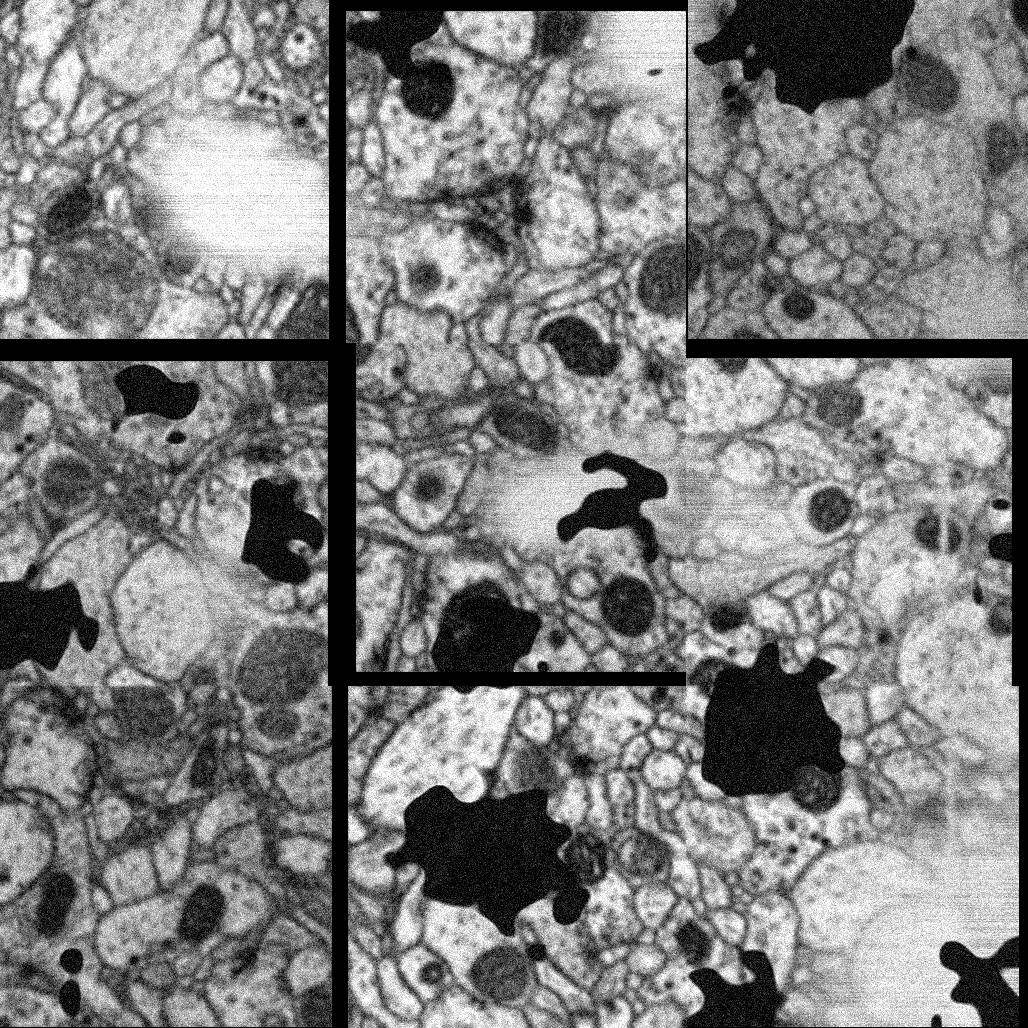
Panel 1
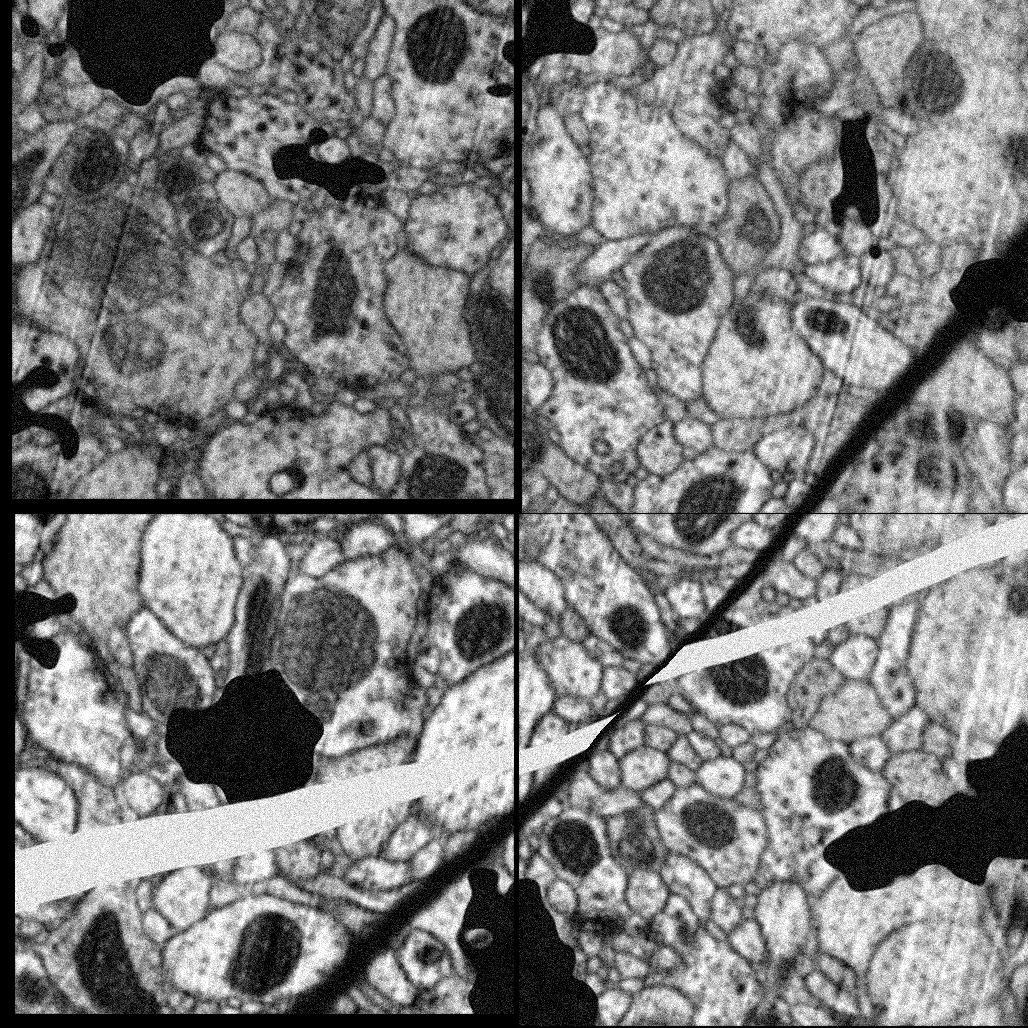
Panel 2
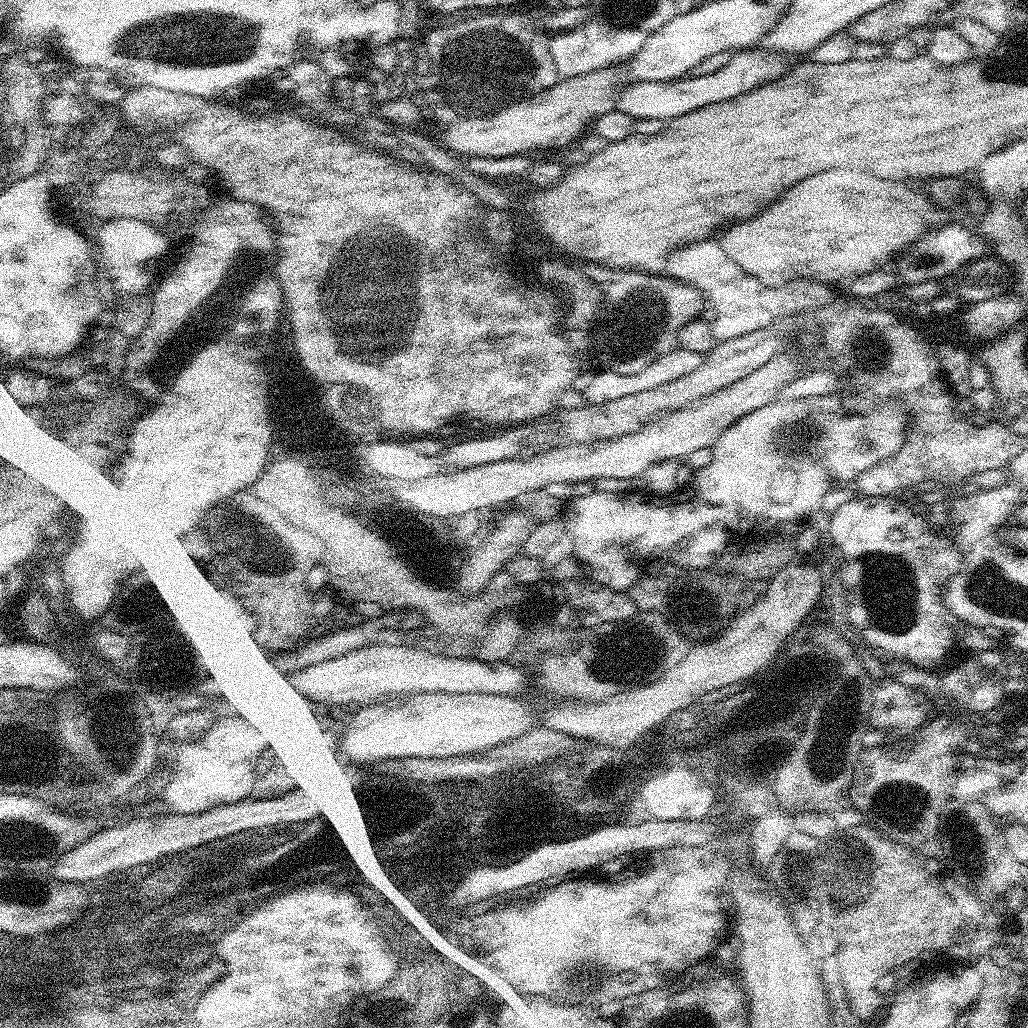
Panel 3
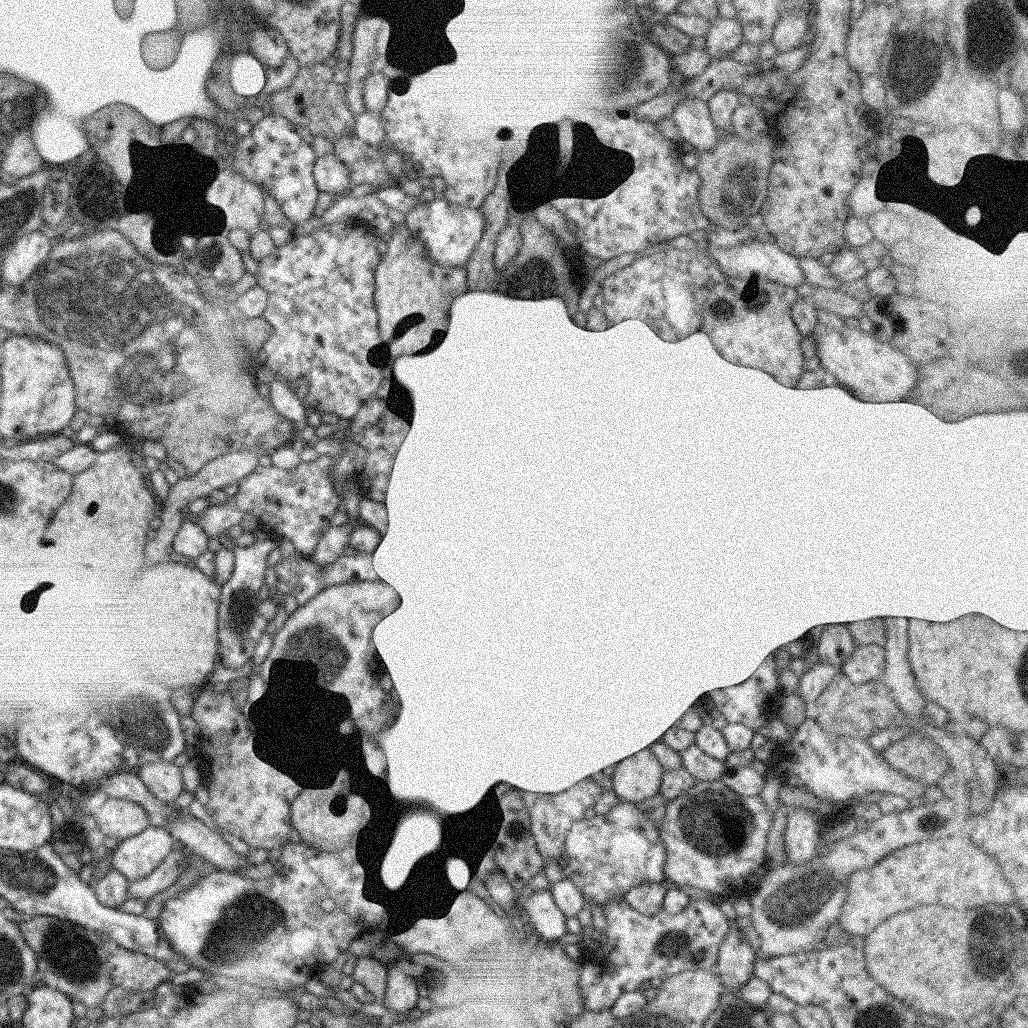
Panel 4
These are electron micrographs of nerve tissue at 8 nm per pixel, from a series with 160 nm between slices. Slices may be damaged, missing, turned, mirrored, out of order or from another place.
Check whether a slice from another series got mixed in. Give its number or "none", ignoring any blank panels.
3

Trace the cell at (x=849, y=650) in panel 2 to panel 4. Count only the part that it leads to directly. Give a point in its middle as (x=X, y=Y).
(x=867, y=663)

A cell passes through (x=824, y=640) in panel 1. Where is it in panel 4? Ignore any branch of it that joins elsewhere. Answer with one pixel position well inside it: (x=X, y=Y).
(x=868, y=627)

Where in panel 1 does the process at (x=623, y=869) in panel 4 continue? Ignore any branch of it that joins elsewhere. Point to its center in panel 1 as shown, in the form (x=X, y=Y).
(x=585, y=855)

